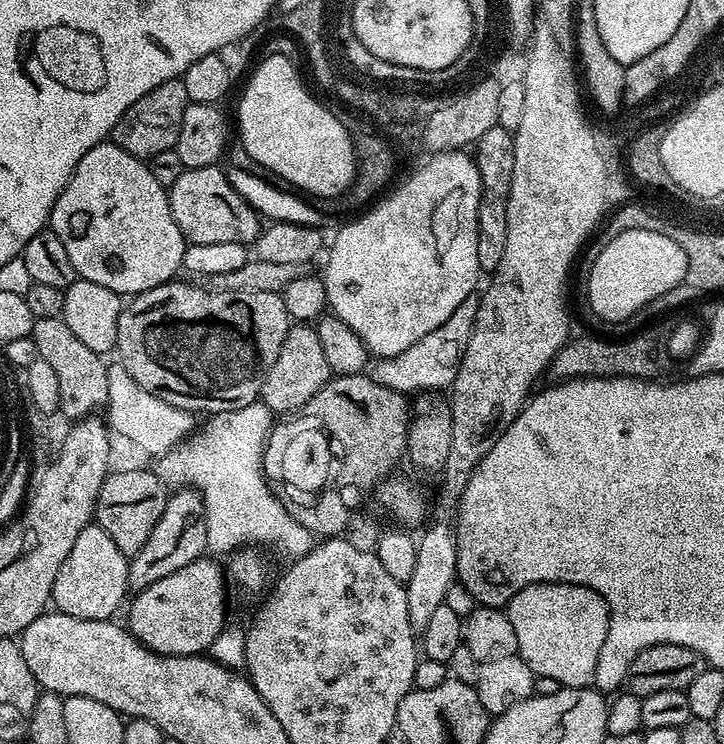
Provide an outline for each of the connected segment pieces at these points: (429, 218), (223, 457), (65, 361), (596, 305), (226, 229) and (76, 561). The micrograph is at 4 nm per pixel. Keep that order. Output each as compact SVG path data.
M464 150L438 153L424 160L408 179L396 189L398 190L393 196L385 195L375 206L369 207L363 214L349 219L352 221L337 234L336 241L333 244L331 241L330 247L326 252L328 265L325 266L324 272L322 271L322 279L326 286L326 298L328 299L328 308L331 315L342 318L342 322L346 322L346 326L350 326L350 330L354 330L358 334L369 353L381 359L388 359L404 353L414 342L418 342L418 339L424 338L430 331L436 330L438 326L442 326L442 322L446 322L446 318L450 318L450 314L454 314L454 310L458 310L458 306L462 306L462 302L466 302L466 298L477 291L475 289L476 279L481 279L482 276L478 266L480 175L478 174L478 166L475 159Z
M259 402L254 404L247 404L234 411L217 412L212 417L209 417L206 424L202 423L193 431L190 436L185 438L182 442L169 449L167 453L161 455L154 464L154 471L156 476L161 481L172 488L190 487L195 491L201 493L204 497L204 509L207 514L207 549L214 552L230 552L240 546L246 544L265 544L268 548L273 548L280 556L288 556L289 561L302 558L306 554L310 554L310 550L314 546L314 537L310 530L306 530L306 526L302 526L298 522L294 522L294 518L290 518L290 514L284 508L283 502L270 490L267 478L264 477L264 446L268 443L268 434L272 430L274 423L274 414L266 405Z
M59 316L54 318L36 318L31 334L39 359L47 362L54 369L58 378L59 415L65 421L75 422L91 417L107 405L107 370L108 364L101 353L90 350L66 326Z
M626 230L608 243L589 270L586 293L597 321L617 324L651 300L681 287L688 275L686 254L678 242L653 230Z
M216 166L184 169L182 178L178 178L178 182L168 189L174 222L178 222L178 230L182 230L188 244L238 242L251 245L260 237L261 217L240 197L238 190L234 190L227 171L219 172L218 169Z
M95 522L88 524L82 530L82 534L78 534L78 539L74 541L70 554L66 554L66 562L62 562L62 570L58 570L58 578L54 578L51 603L54 605L55 611L65 612L74 618L83 620L112 620L115 612L120 608L120 603L122 603L122 608L130 592L128 562L129 557L124 556L122 550L118 550L118 546L114 546L110 534L106 534L106 530L102 530Z

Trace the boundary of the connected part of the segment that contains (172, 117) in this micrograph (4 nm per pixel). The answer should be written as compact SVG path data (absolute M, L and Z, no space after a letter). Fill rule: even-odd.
M183 79L162 82L162 86L154 86L150 94L138 98L138 102L134 102L134 106L130 106L130 110L126 110L122 118L118 118L111 139L122 150L126 150L126 154L137 156L145 162L152 160L154 154L162 154L162 150L175 148L178 130L182 130L182 114L186 114L189 103Z

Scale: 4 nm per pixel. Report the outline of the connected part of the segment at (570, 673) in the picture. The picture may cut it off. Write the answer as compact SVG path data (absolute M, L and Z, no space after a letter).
M570 583L531 584L511 599L506 605L506 613L516 634L517 655L524 659L537 677L554 680L554 683L566 688L585 688L595 681L598 654L609 633L609 610L597 591Z

